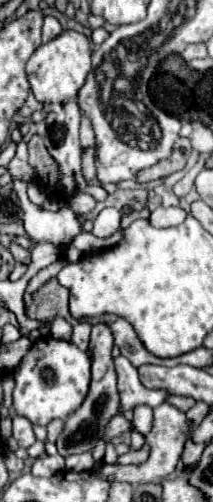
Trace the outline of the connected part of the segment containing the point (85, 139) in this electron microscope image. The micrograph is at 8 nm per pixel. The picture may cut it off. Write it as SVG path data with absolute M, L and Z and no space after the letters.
M82 116L82 134L80 134L80 144L82 144L82 148L96 146L94 130L92 130L92 122L90 122L88 116Z

